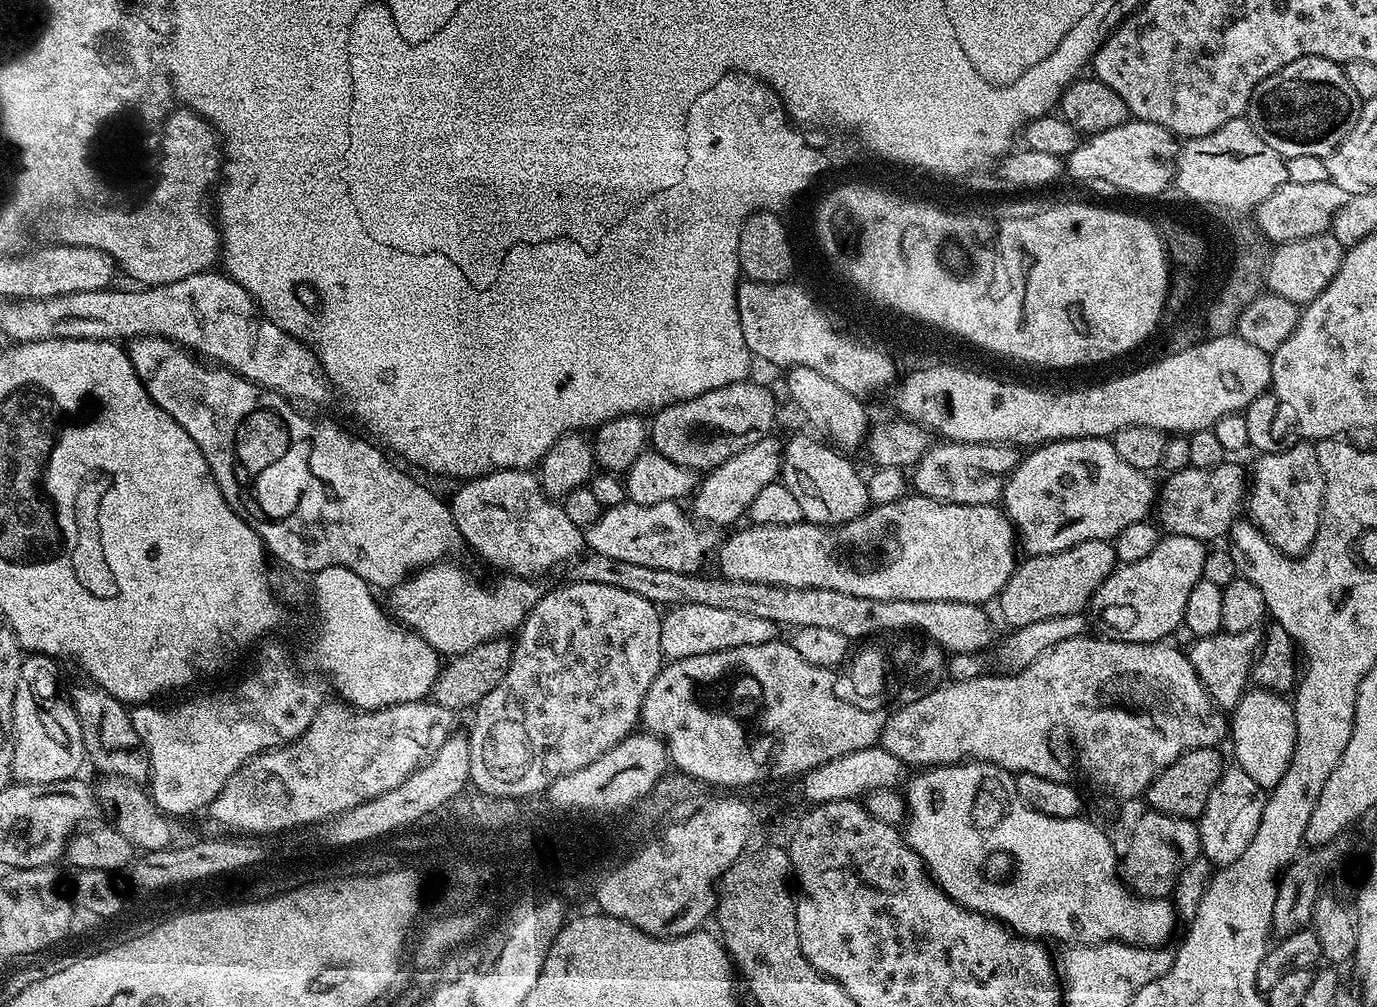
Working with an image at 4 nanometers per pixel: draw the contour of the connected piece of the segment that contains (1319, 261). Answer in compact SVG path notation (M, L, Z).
M1331 231L1318 234L1314 238L1285 240L1271 249L1267 262L1266 288L1271 295L1281 296L1297 306L1309 304L1338 274L1344 261L1346 249L1334 238Z

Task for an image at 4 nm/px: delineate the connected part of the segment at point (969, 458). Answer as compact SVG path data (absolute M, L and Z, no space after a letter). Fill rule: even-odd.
M938 442L931 445L913 467L913 491L920 496L954 505L996 504L1003 497L1004 481L1011 476L1022 456L1013 445L992 443Z

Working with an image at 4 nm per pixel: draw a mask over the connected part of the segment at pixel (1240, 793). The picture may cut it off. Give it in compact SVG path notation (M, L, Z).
M1238 766L1225 767L1214 790L1210 790L1204 813L1198 817L1200 851L1213 866L1233 864L1242 858L1254 834L1258 834L1258 822L1262 822L1265 799L1265 789L1260 788L1258 782L1250 778L1250 774Z

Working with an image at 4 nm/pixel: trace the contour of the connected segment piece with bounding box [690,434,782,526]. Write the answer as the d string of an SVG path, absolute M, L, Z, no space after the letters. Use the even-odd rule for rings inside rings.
M773 434L762 438L762 442L754 442L754 446L746 446L746 450L738 450L734 458L726 458L726 462L711 469L705 475L708 477L697 483L690 500L691 515L708 526L735 525L735 520L747 513L750 502L754 502L757 494L766 486L777 483L782 459L782 440L778 436Z

